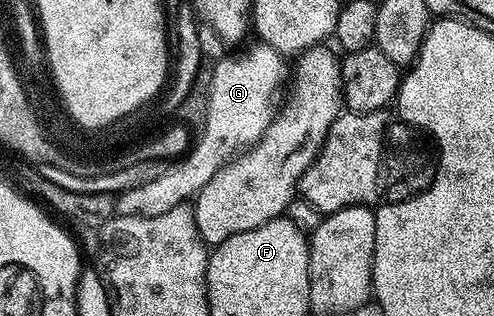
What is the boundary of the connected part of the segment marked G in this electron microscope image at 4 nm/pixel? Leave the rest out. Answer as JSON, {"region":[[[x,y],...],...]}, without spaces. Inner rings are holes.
{"region":[[[267,46],[252,49],[246,56],[238,56],[230,60],[217,59],[213,70],[213,82],[208,94],[208,113],[206,114],[205,129],[198,133],[198,139],[191,145],[190,151],[183,158],[177,159],[165,172],[160,172],[156,177],[145,179],[143,184],[131,188],[116,196],[116,211],[121,216],[157,216],[166,214],[174,206],[191,201],[197,192],[201,192],[218,174],[218,170],[224,167],[233,156],[241,150],[254,144],[260,139],[269,121],[274,115],[272,108],[272,95],[280,84],[280,60],[281,53]]]}

